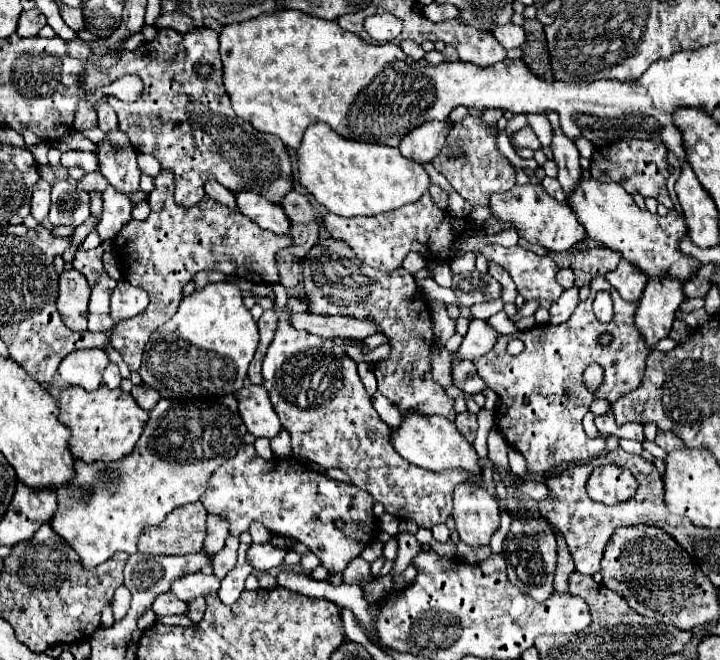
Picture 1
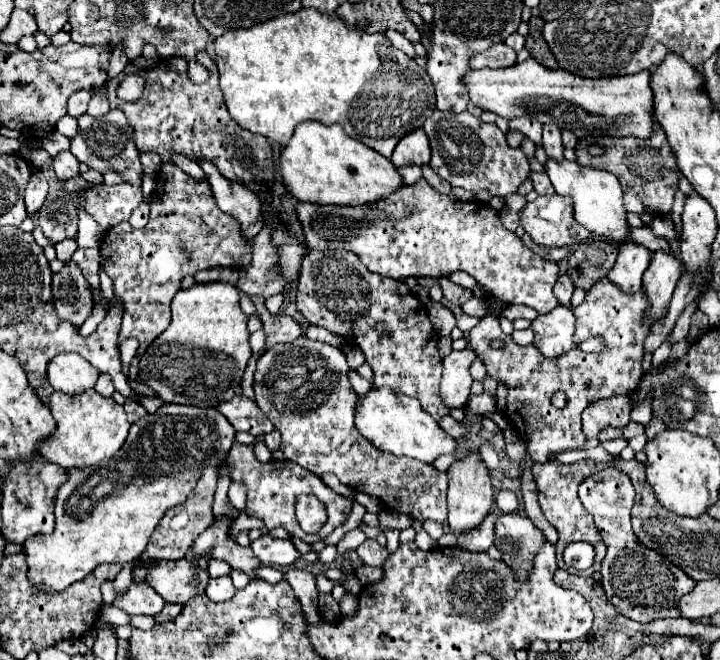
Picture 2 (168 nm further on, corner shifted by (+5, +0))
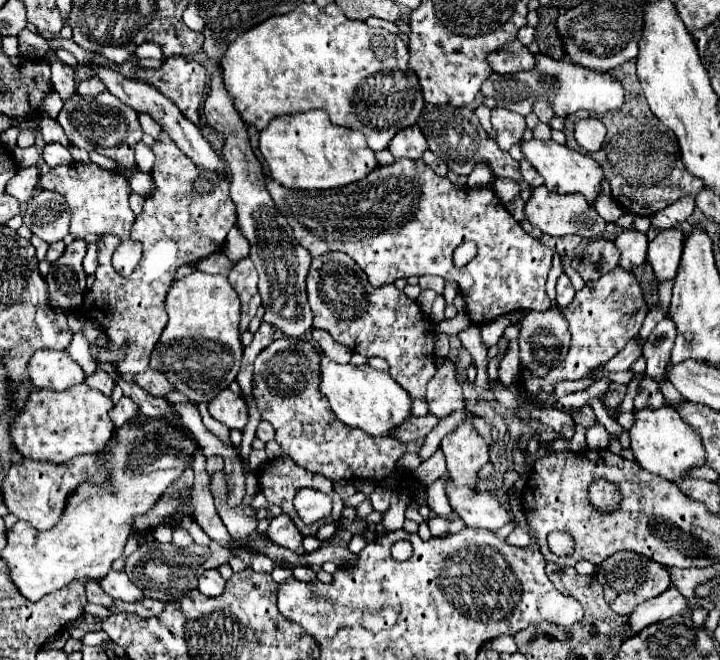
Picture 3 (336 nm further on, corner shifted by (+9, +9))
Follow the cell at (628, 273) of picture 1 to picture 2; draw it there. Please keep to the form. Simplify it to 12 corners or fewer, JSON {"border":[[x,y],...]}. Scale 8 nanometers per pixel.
{"border":[[620,245],[608,281],[636,293],[650,265],[650,251]]}

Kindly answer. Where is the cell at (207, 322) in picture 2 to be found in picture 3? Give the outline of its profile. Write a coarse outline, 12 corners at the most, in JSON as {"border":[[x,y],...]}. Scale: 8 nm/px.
{"border":[[228,278],[172,282],[150,356],[192,404],[240,370]]}

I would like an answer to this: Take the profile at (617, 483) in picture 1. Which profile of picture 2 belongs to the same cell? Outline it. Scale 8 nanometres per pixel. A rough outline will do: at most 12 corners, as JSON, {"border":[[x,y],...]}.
{"border":[[606,467],[580,501],[608,547],[600,583],[628,619],[676,619],[696,583],[636,541],[628,475]]}

